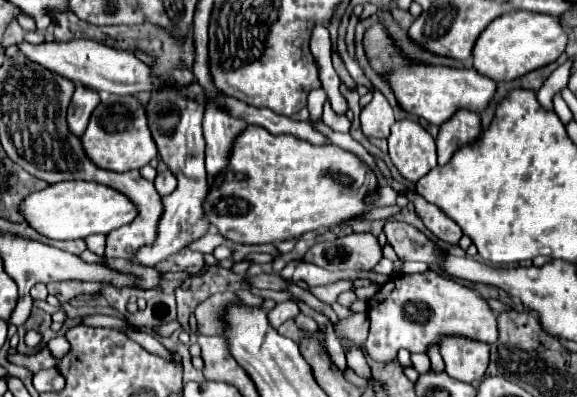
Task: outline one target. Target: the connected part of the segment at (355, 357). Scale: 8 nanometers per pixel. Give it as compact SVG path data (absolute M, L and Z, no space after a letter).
M343 339L341 341L343 350L346 355L347 365L360 377L365 379L371 378L371 369L367 363L366 357L363 351Z

